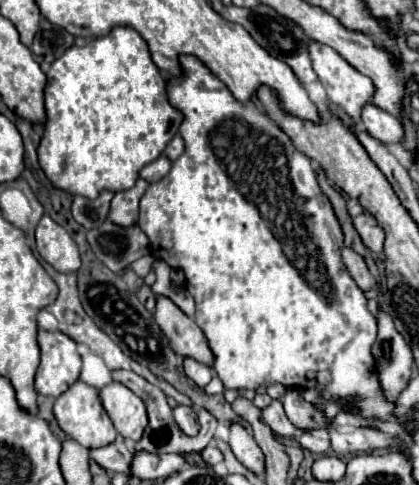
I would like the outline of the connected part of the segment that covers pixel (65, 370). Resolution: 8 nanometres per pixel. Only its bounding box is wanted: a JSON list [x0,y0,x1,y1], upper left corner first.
[36,330,80,396]

